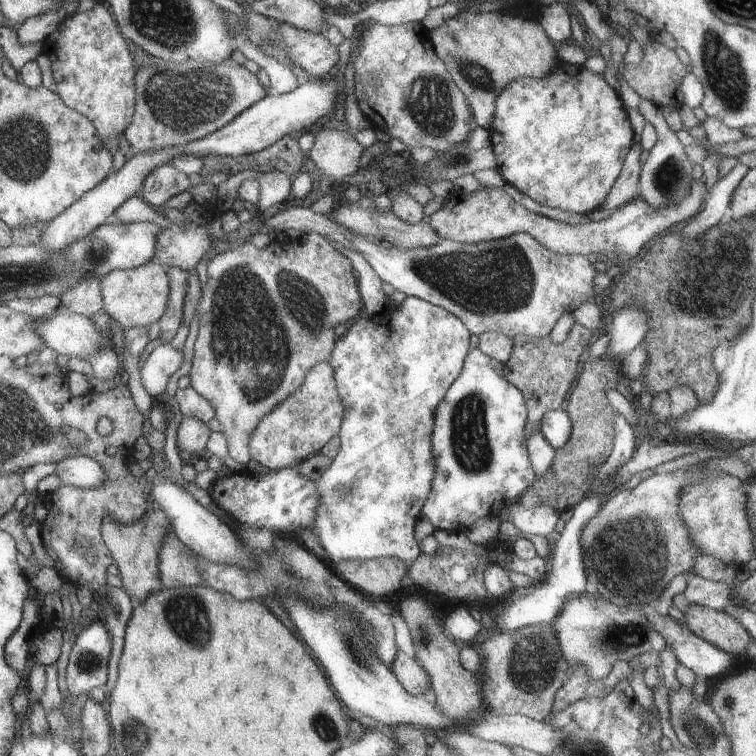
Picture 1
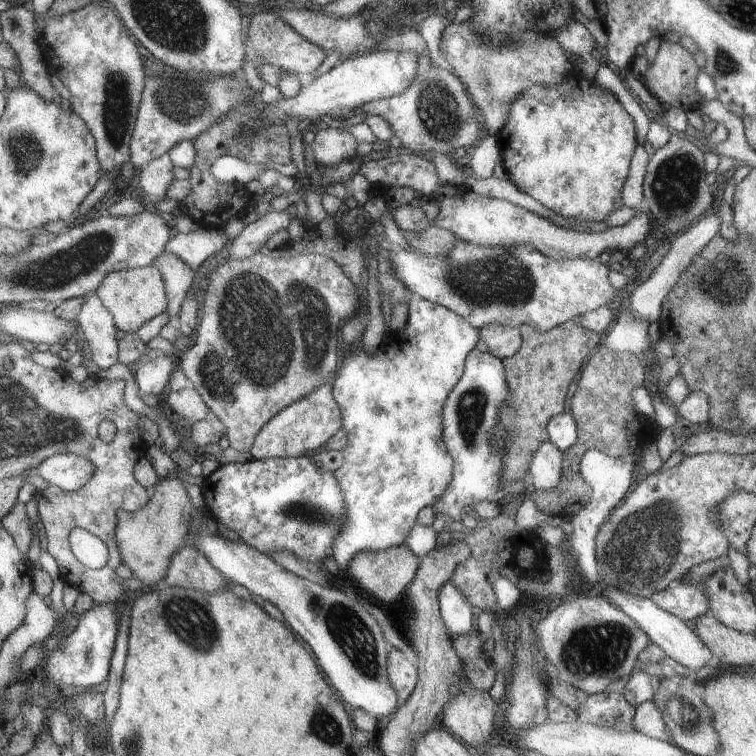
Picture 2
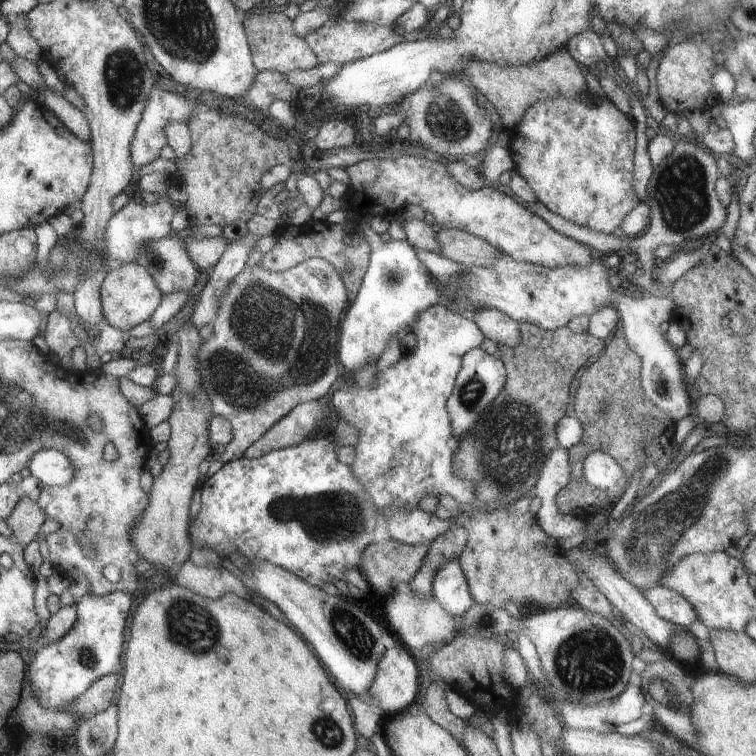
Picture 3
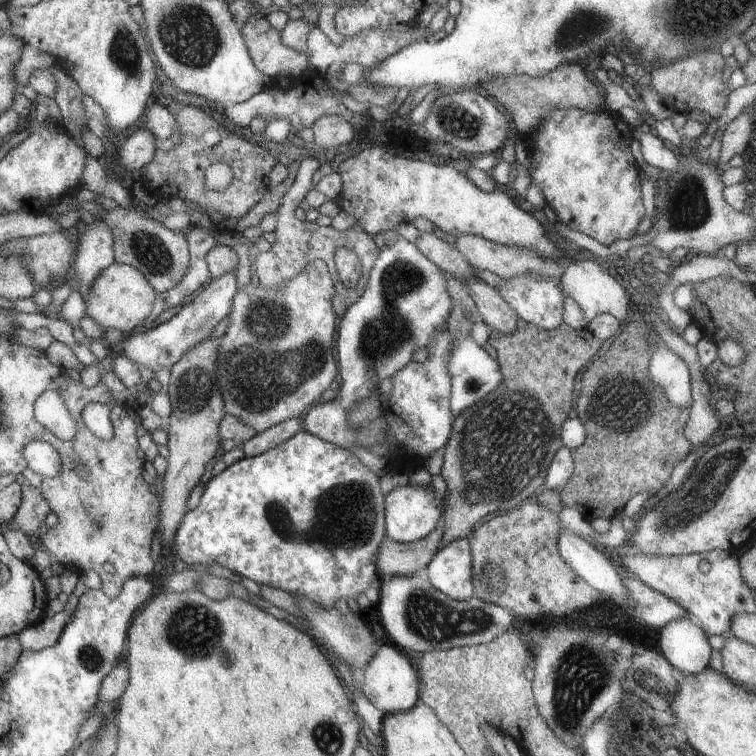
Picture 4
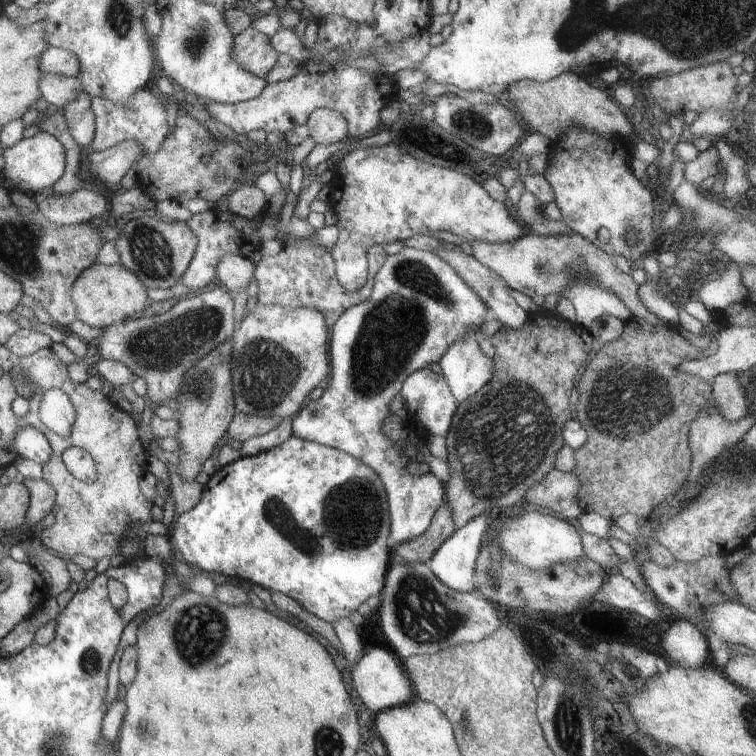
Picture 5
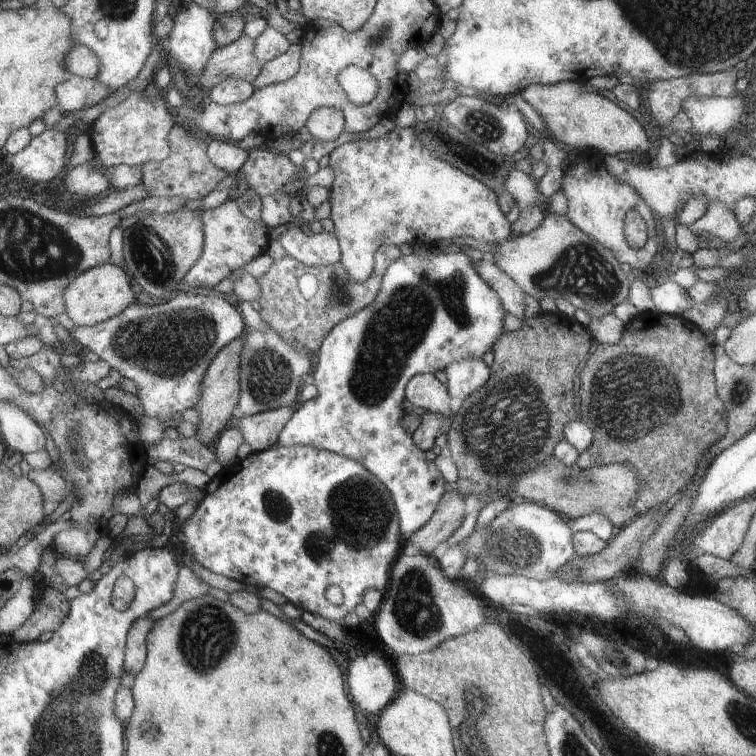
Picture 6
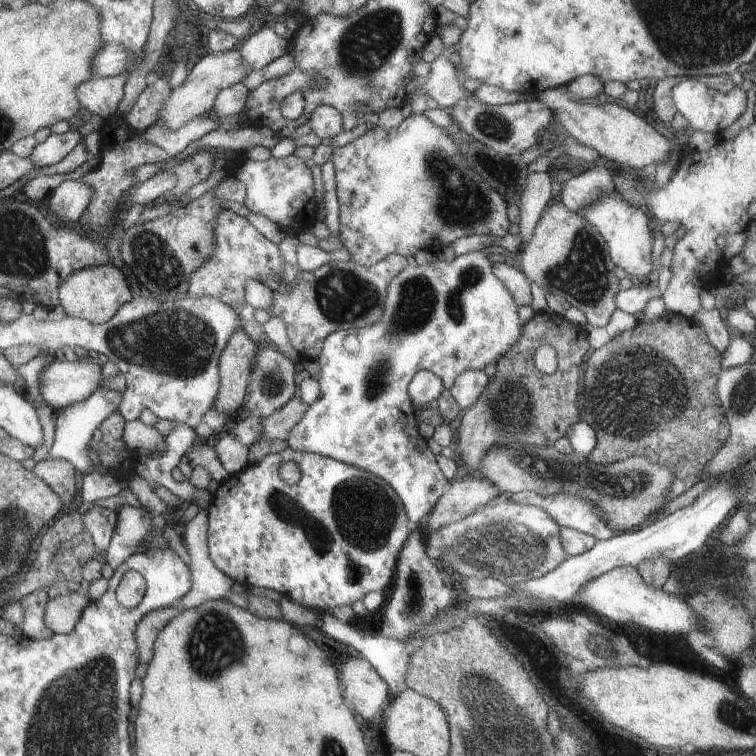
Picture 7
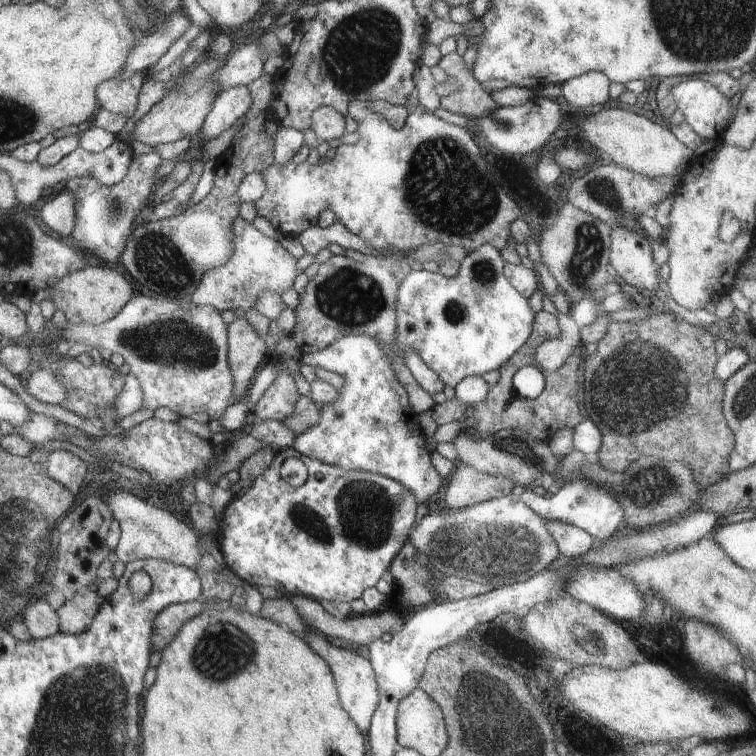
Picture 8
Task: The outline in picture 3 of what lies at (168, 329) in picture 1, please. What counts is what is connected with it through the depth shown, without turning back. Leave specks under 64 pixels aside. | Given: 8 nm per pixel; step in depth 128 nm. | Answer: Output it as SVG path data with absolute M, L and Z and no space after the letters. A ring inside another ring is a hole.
M176 233L142 244L136 264L145 266L153 274L162 294L188 292L198 278L184 240L178 240Z

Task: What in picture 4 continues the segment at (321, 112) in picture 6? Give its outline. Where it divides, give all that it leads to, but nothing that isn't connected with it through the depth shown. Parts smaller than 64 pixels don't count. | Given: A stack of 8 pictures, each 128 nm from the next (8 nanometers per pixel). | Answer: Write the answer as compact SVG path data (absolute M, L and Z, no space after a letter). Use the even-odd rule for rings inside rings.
M333 115L322 117L311 128L314 143L323 149L335 149L354 140L354 128L343 117Z

